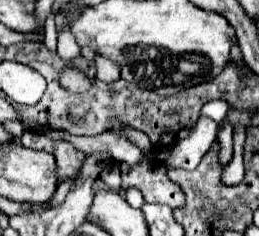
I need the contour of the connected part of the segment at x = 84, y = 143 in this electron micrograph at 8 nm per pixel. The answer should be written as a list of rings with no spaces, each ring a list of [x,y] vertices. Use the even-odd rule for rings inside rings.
[[[52,130],[52,132],[44,132],[44,136],[48,136],[50,140],[66,140],[72,142],[80,152],[84,154],[94,154],[94,152],[108,152],[112,156],[112,160],[116,162],[126,162],[126,164],[138,164],[140,160],[150,160],[154,156],[144,156],[144,152],[136,146],[130,144],[130,140],[126,140],[126,136],[118,136],[118,134],[98,134],[98,136],[72,136],[68,132],[62,130]]]

